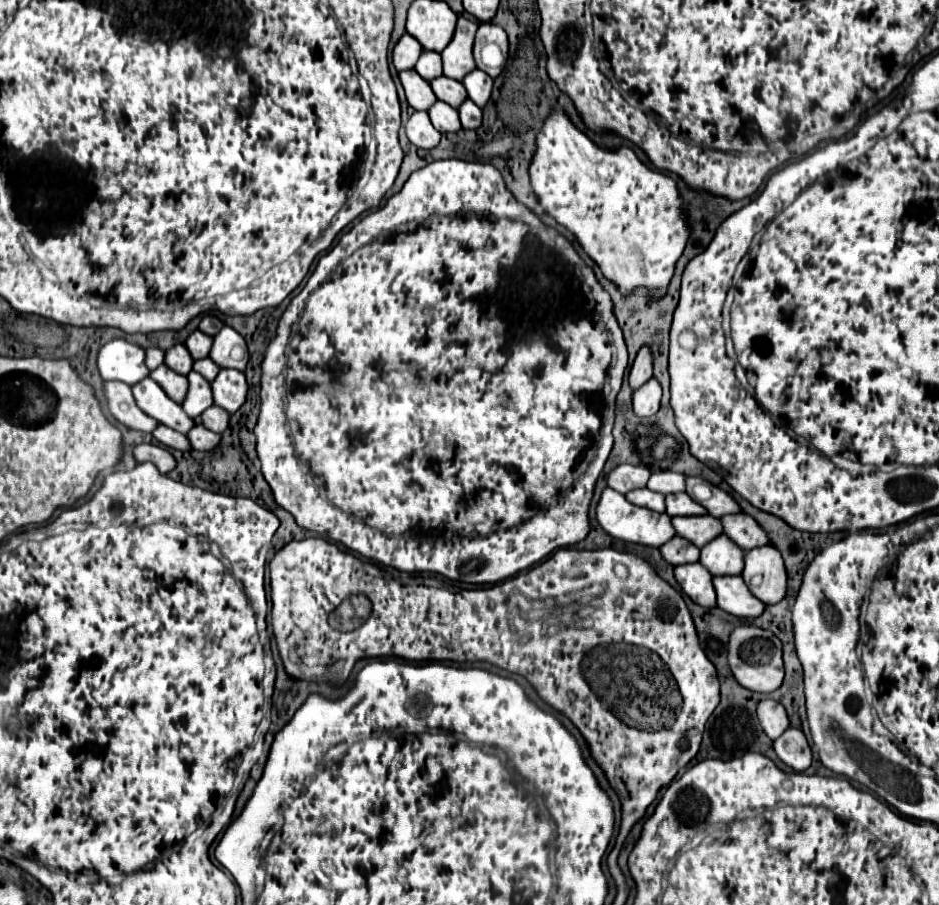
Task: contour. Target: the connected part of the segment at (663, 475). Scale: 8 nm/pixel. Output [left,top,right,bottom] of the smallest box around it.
[647,471,685,493]

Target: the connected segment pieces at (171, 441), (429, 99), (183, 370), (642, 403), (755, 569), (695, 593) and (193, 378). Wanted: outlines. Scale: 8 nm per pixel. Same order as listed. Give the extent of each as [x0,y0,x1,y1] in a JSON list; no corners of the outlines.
[[153,425,189,451],[399,69,435,111],[165,343,193,375],[633,379,661,417],[741,545,787,605],[675,563,715,607],[181,371,213,419]]

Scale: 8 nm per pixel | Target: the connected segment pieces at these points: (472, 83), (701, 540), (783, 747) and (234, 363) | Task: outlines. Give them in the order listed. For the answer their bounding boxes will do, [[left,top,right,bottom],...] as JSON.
[[461,69,493,107],[671,515,721,547],[773,727,811,771],[209,325,249,371]]

